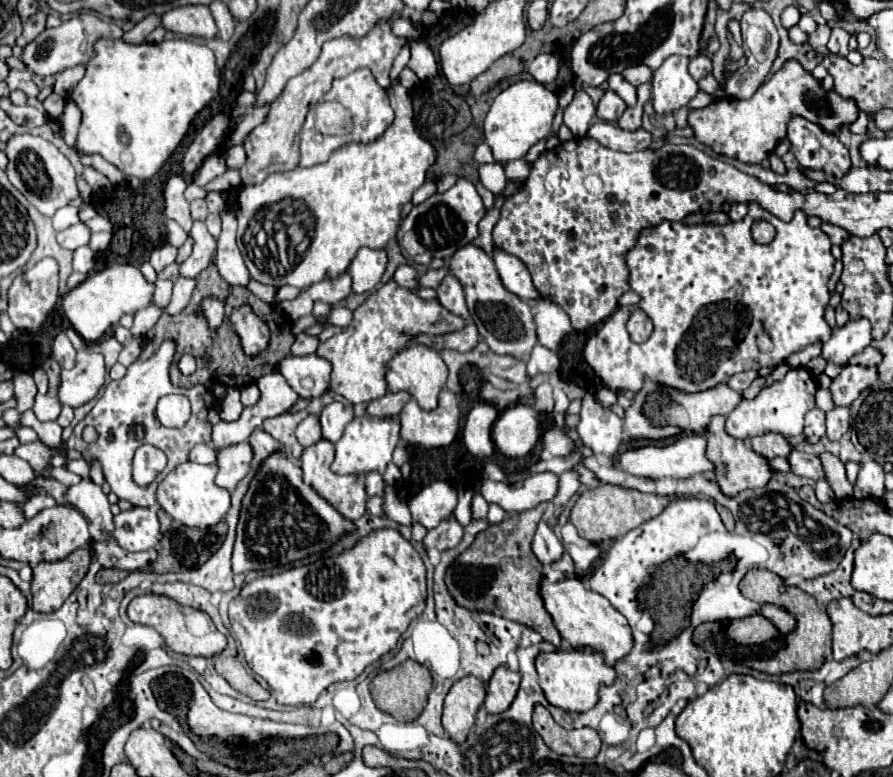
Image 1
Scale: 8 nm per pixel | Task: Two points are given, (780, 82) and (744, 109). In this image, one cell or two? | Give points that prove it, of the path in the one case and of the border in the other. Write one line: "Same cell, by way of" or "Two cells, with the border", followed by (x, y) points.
Same cell, by way of (774, 90), (778, 103), (754, 111)

